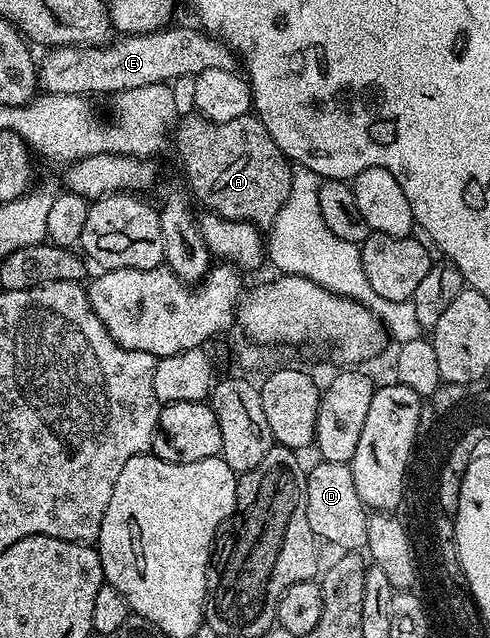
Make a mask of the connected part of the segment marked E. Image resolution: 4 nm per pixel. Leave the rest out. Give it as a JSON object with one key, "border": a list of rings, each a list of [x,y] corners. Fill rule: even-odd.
{"border":[[[167,27],[157,29],[154,33],[136,33],[119,36],[113,43],[104,45],[59,45],[51,48],[46,58],[41,58],[38,65],[38,83],[48,93],[77,93],[91,95],[90,93],[110,93],[117,95],[124,91],[132,91],[132,87],[148,87],[171,83],[178,77],[197,77],[199,73],[209,69],[220,71],[235,71],[240,61],[233,49],[225,41],[203,31],[201,28],[174,29]]]}

